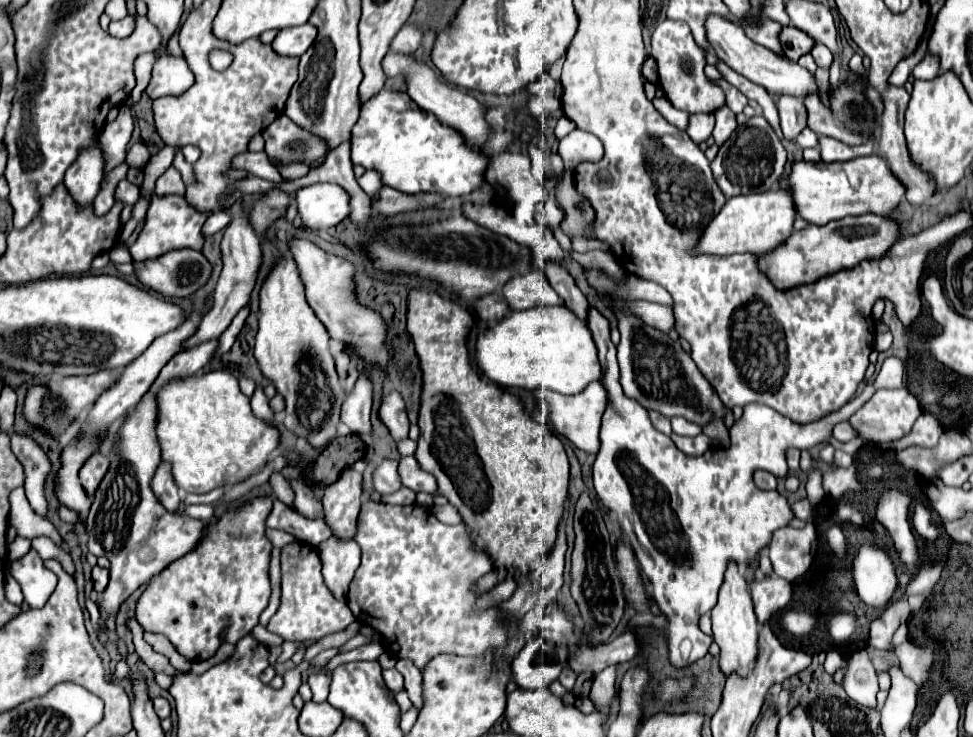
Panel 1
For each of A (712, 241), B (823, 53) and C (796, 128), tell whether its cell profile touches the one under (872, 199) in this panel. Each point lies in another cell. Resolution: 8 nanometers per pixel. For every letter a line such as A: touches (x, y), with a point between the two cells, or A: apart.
A: touches (793, 198)
B: apart
C: apart

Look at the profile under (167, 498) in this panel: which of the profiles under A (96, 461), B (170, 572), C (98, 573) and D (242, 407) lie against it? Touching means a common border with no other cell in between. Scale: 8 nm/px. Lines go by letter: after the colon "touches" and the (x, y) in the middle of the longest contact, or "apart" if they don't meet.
A: apart
B: apart
C: apart
D: touches (173, 475)

